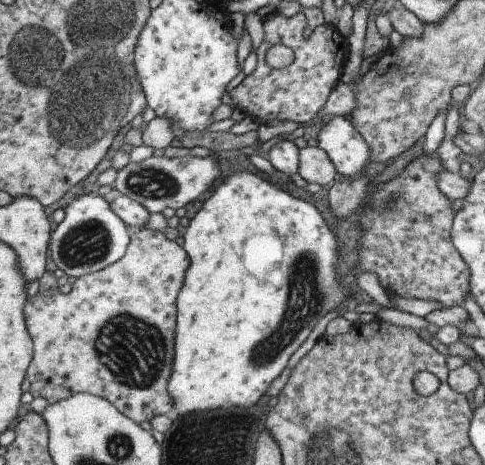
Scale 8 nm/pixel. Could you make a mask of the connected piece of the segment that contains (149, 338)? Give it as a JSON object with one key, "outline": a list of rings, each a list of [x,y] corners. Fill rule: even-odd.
{"outline":[[[138,230],[130,232],[124,255],[118,261],[92,274],[77,277],[68,293],[50,297],[36,294],[26,298],[22,313],[33,345],[32,359],[25,371],[30,395],[53,404],[69,395],[88,392],[103,397],[137,424],[158,414],[171,415],[166,382],[173,356],[175,301],[188,264],[182,246],[166,239],[163,232]]]}

